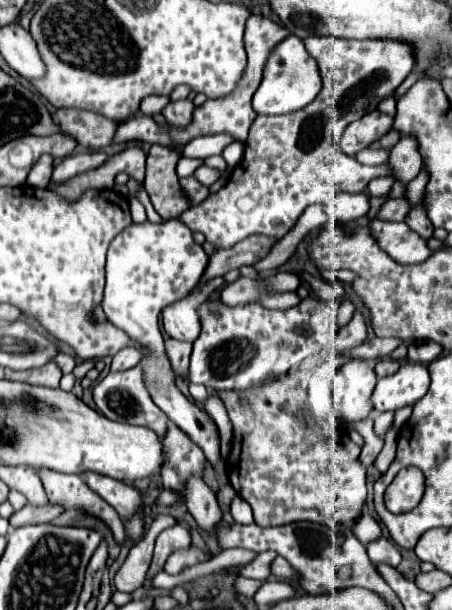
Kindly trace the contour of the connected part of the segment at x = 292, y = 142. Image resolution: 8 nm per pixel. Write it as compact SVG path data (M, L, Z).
M304 38L302 40L308 54L318 62L322 74L322 90L318 98L306 106L306 110L296 110L294 114L280 116L258 116L250 128L248 140L244 144L244 168L242 162L230 174L228 184L216 194L208 196L200 206L188 208L180 218L194 232L202 232L206 240L216 248L230 248L250 234L268 234L270 238L284 238L290 228L298 222L302 212L310 204L328 202L334 194L340 192L364 192L368 182L378 176L390 176L388 164L382 166L362 166L355 157L344 156L340 146L336 146L338 136L352 120L358 120L376 104L394 94L394 90L404 82L404 78L414 70L414 48L408 42L398 40L342 40L342 38Z

